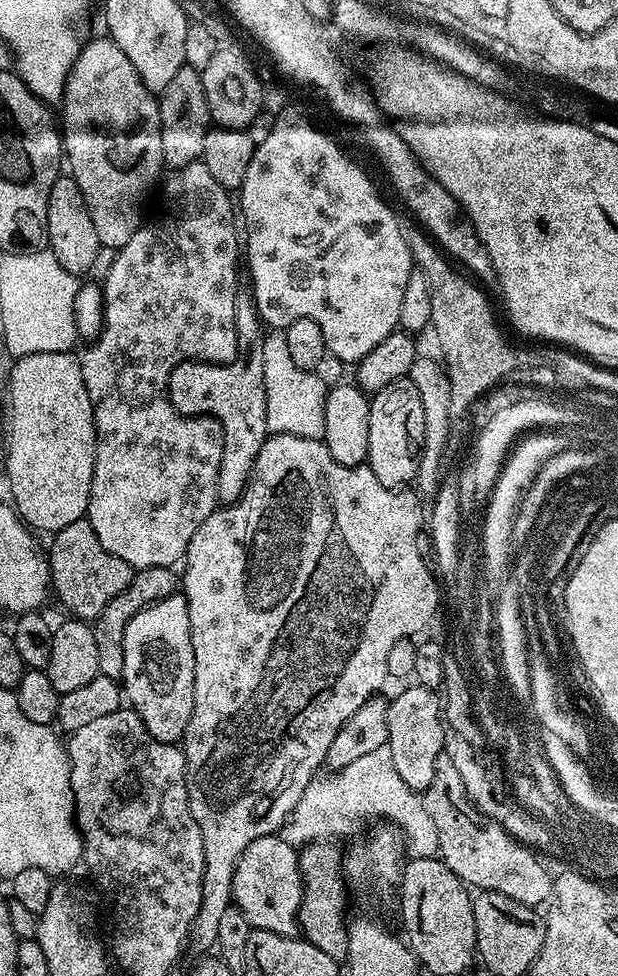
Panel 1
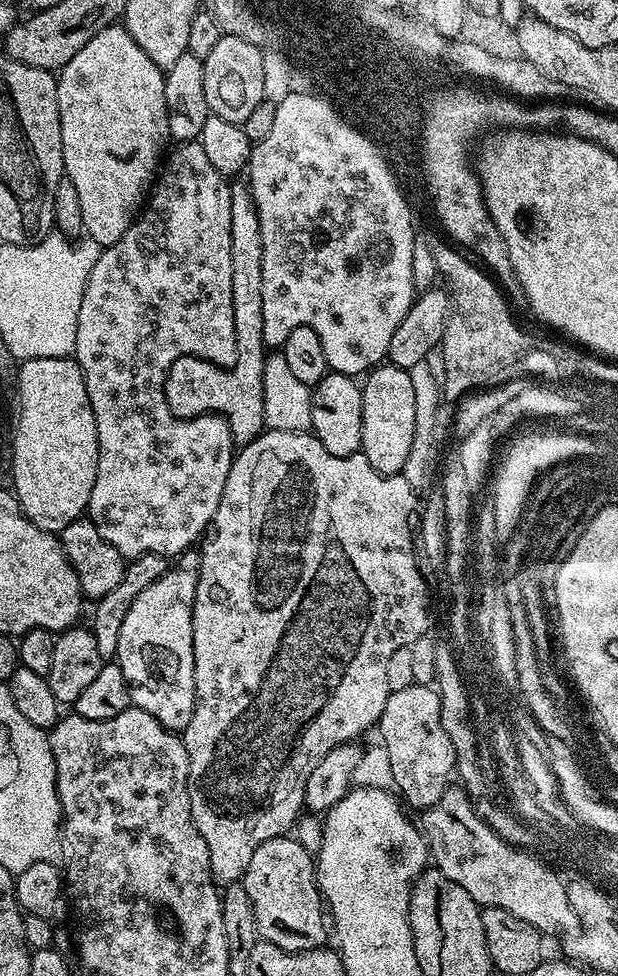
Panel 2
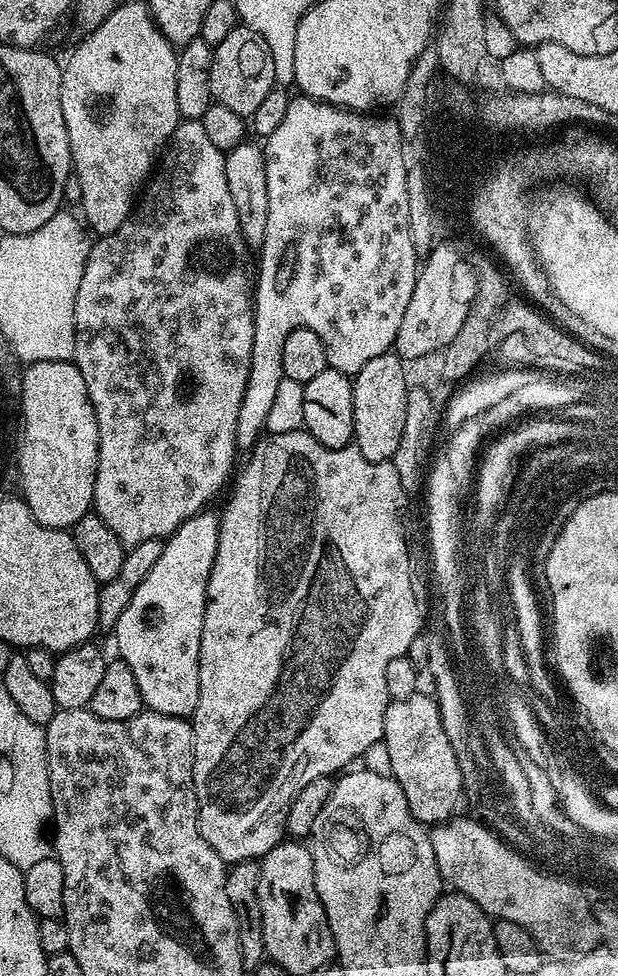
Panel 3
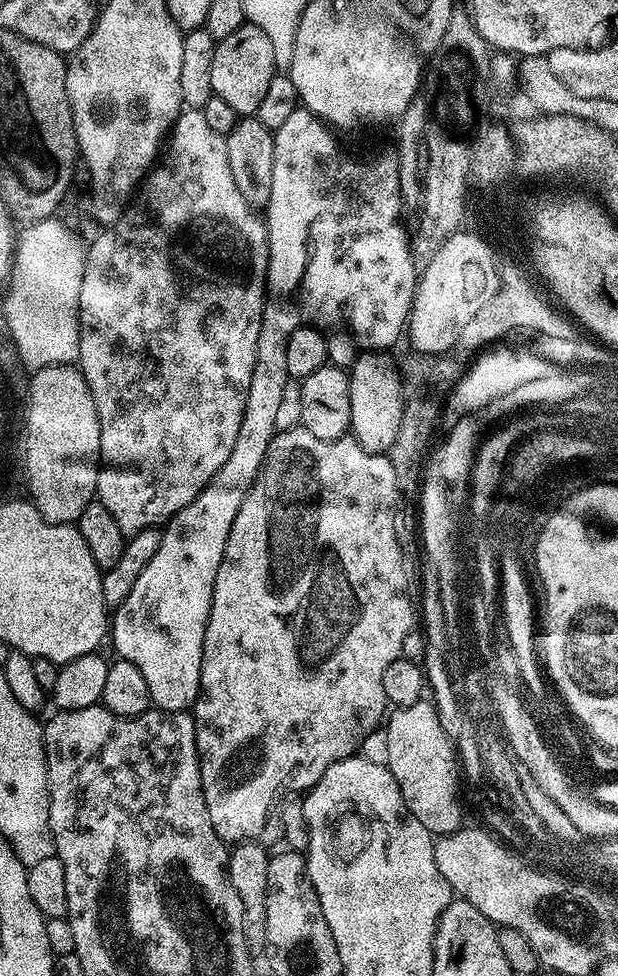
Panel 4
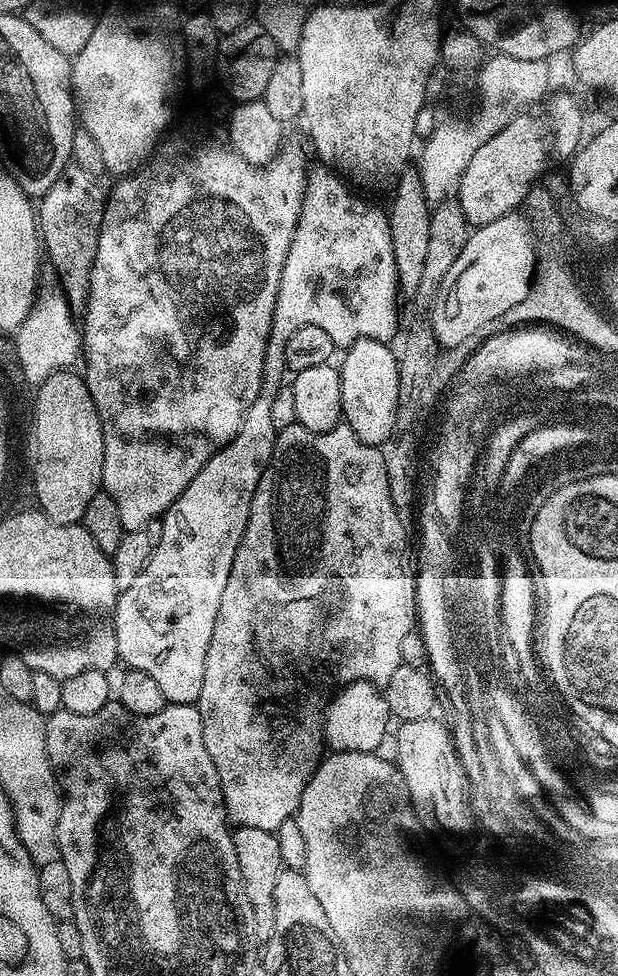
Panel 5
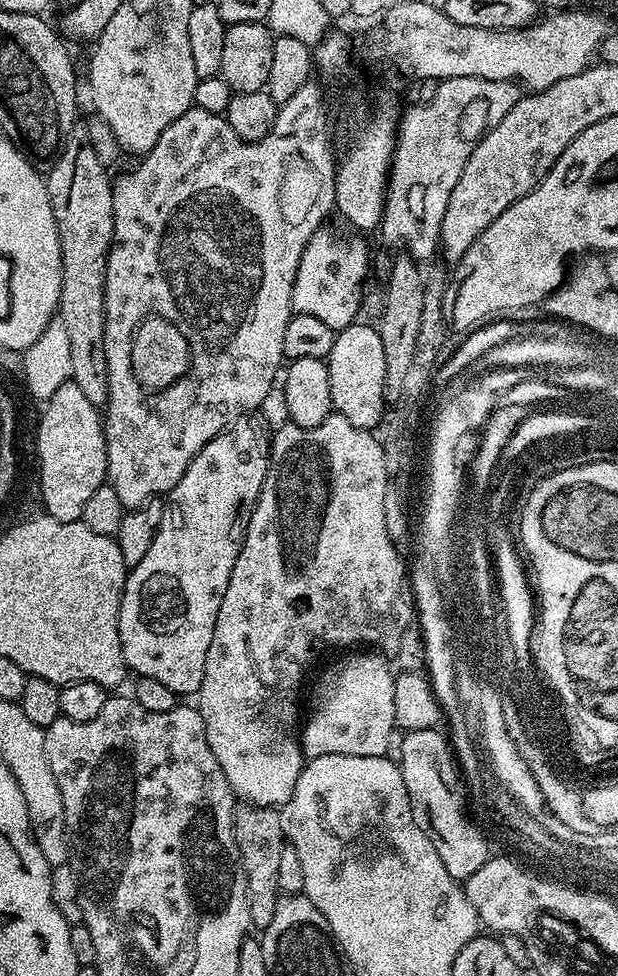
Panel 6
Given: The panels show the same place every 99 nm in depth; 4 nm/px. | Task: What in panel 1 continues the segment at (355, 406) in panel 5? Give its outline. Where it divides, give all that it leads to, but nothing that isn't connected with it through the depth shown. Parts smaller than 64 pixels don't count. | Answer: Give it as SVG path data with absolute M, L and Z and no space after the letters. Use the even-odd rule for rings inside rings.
M410 379L395 380L382 390L371 393L370 450L366 466L374 470L374 476L382 486L395 490L403 484L411 485L418 474L420 451L424 448L426 422L422 411L422 398Z

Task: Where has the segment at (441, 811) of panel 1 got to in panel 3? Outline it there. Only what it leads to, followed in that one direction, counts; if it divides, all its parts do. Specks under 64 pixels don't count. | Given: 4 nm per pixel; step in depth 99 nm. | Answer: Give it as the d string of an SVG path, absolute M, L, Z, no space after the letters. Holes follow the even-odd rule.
M453 818L445 820L443 824L435 825L431 829L434 858L438 862L441 877L447 883L449 880L452 883L449 885L455 891L461 892L466 898L473 900L490 918L514 922L525 928L545 953L568 954L573 950L583 949L585 947L584 932L594 928L594 924L591 919L584 920L586 903L583 895L576 894L576 897L572 897L573 881L561 878L556 874L549 874L536 866L532 870L525 867L521 860L516 859L515 849L508 847L504 841L497 843L496 840L493 840L493 836L488 836L488 830L484 832L486 827L487 824L476 818L474 820Z

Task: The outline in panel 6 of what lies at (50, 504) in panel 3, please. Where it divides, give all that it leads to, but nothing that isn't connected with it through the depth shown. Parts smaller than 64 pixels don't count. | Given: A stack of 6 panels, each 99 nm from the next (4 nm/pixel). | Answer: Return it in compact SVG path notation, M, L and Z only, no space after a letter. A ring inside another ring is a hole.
M71 382L58 386L58 390L54 390L53 398L51 398L47 407L48 416L44 416L42 426L39 427L40 434L40 453L44 457L44 490L42 495L42 508L47 512L49 508L52 511L47 515L53 516L58 522L74 522L80 520L82 510L86 510L86 501L94 495L94 490L98 490L98 486L102 486L106 482L108 475L108 459L106 458L106 442L104 441L104 425L102 423L101 413L98 411L97 405L90 402L90 398L86 398L86 394L82 394L82 390L78 390L78 386Z

